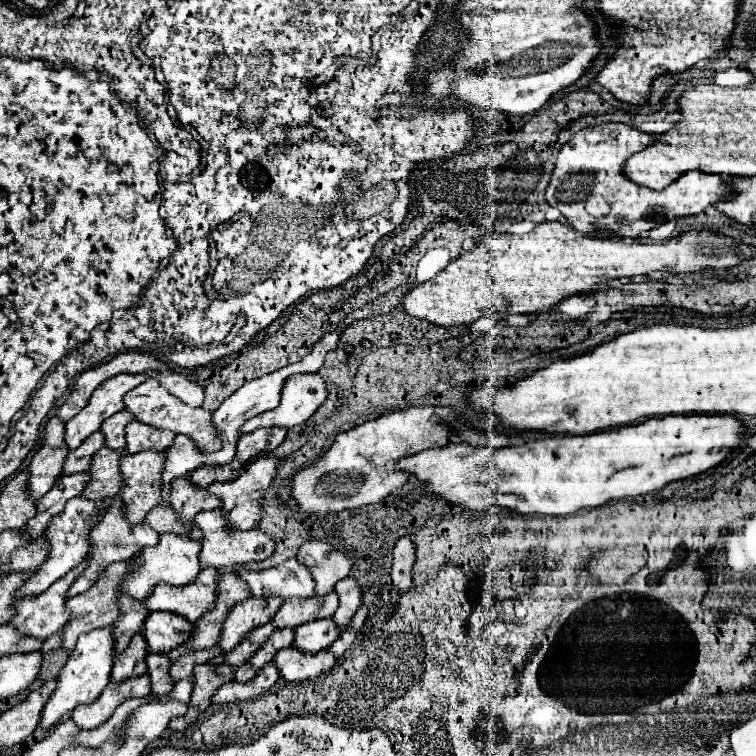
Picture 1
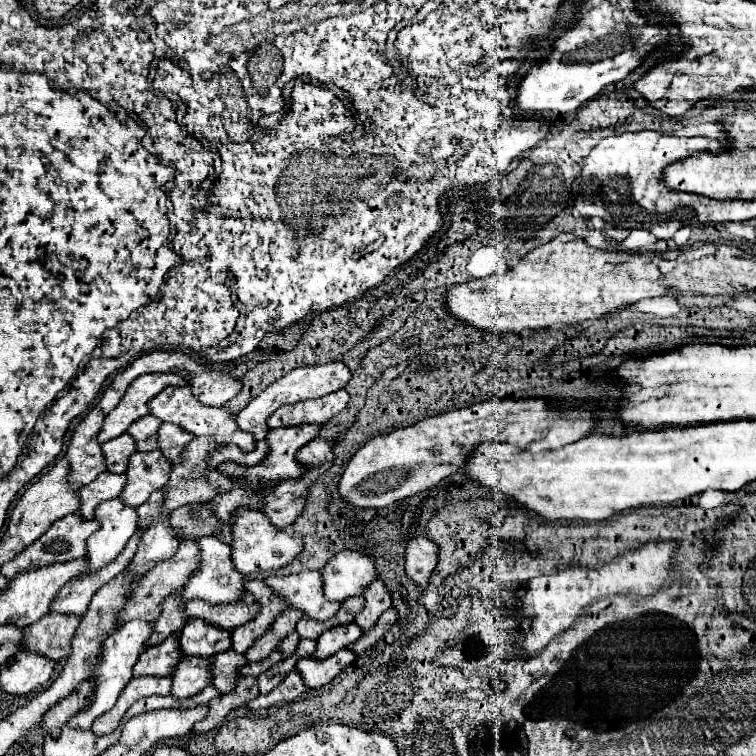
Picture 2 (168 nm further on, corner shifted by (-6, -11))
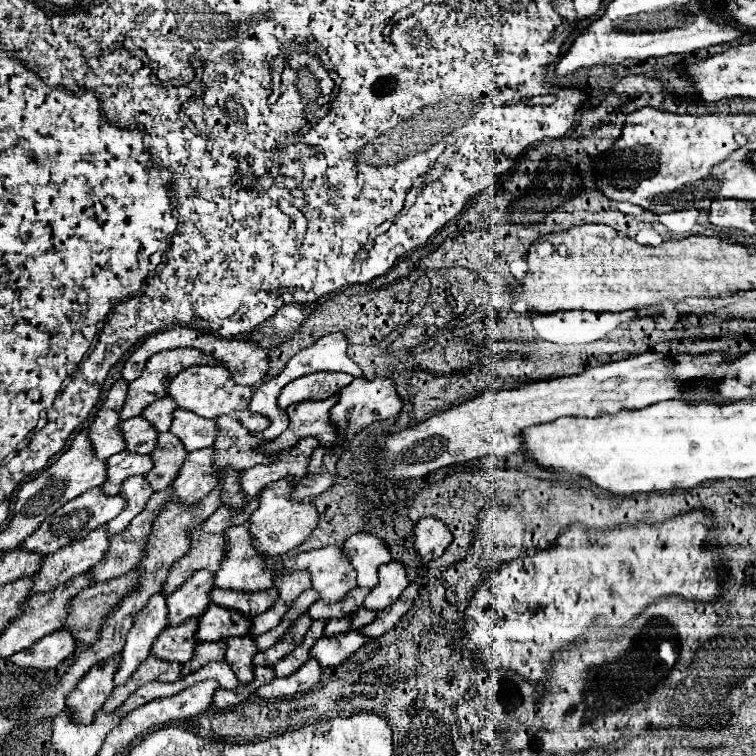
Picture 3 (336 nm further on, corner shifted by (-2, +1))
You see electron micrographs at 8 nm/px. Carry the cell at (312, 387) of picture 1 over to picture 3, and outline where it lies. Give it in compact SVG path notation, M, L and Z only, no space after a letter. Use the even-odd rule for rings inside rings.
M315 372L289 382L279 394L279 408L289 408L301 400L323 400L337 394L343 386L353 382L351 374L343 372Z

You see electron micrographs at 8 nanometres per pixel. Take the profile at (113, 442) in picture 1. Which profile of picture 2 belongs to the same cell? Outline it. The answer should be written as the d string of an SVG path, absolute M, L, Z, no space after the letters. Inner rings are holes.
M145 416L135 420L129 428L127 434L135 440L137 452L149 452L157 448L157 428L161 426L161 420L157 420L155 416Z

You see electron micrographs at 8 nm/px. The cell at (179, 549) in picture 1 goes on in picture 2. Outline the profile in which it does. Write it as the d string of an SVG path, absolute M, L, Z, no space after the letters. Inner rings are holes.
M205 536L197 540L197 546L199 546L199 566L185 582L181 592L181 602L189 602L193 598L199 598L211 604L225 604L225 602L239 600L245 594L243 576L229 562L229 544L223 544L215 536Z

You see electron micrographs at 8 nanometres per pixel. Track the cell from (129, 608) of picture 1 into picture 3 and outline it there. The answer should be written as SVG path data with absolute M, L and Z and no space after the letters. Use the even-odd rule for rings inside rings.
M197 570L181 588L167 596L169 624L183 624L187 618L199 618L211 604L209 594L213 590L213 574L207 570Z

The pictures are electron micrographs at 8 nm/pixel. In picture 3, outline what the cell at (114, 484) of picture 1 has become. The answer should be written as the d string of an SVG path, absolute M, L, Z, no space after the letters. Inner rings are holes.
M171 432L161 434L157 448L151 454L155 468L153 468L153 472L145 474L149 484L153 484L153 490L165 490L167 486L173 484L173 480L177 478L181 464L185 462L187 454L189 452L185 450L183 442L177 436L173 436Z

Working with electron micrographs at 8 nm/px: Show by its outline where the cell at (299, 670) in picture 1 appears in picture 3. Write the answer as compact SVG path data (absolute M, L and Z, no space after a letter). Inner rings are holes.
M359 630L337 634L337 636L323 636L313 644L311 656L321 662L323 668L331 668L347 660L355 650L359 650L363 644L367 644L371 638L363 636Z

